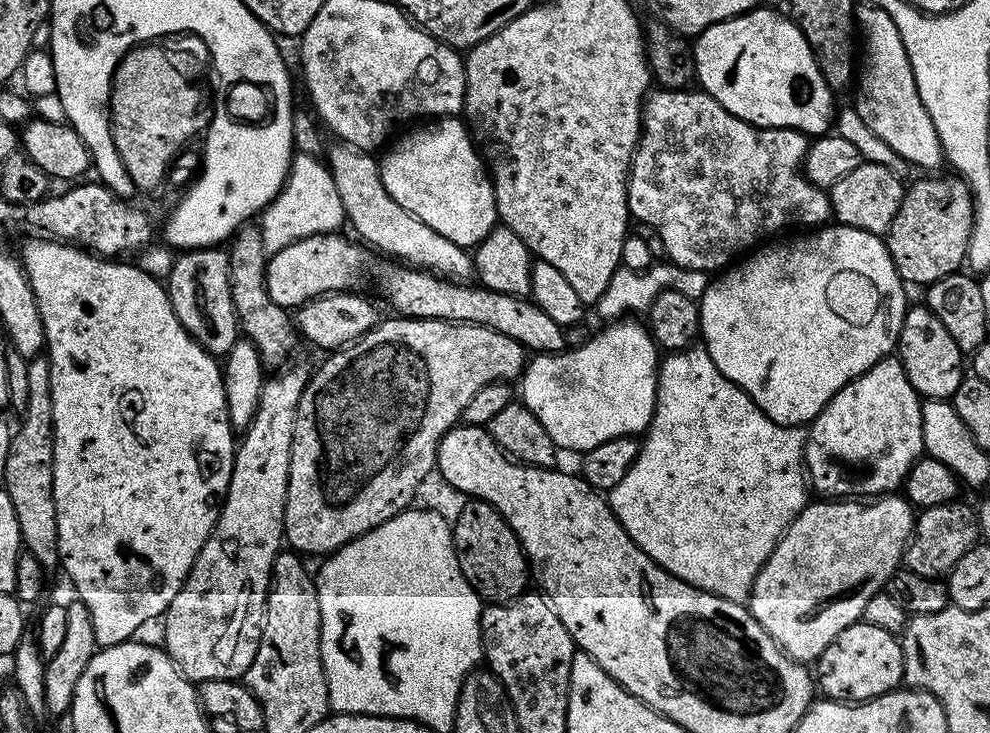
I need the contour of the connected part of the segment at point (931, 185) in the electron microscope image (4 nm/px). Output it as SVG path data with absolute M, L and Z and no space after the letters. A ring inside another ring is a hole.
M928 174L925 175L928 176L925 180L916 180L913 184L907 185L902 202L898 206L898 214L886 233L888 253L892 255L892 261L898 270L900 279L908 286L912 284L927 286L961 271L968 255L968 243L974 222L972 191L968 189L967 182L961 180L959 175L936 175L940 174Z

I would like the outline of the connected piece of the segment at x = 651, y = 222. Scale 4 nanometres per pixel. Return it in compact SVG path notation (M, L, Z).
M656 90L645 99L640 141L632 156L632 168L628 171L628 211L631 219L633 221L641 220L646 227L653 228L656 231L656 236L660 239L660 244L664 247L668 254L667 259L671 263L690 270L716 274L727 269L741 254L755 249L761 242L772 238L767 238L767 236L772 236L775 232L782 231L783 228L792 228L795 224L801 224L804 227L801 229L815 230L827 225L833 219L832 203L828 201L827 191L819 188L817 184L810 183L804 176L804 156L808 152L810 143L809 137L805 133L796 132L792 128L758 128L755 124L747 124L742 118L730 114L730 110L723 108L707 92L703 90L692 91Z

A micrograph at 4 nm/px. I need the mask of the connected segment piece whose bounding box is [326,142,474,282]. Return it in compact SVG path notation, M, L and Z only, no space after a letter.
M343 142L333 145L327 151L326 162L340 194L345 217L358 232L357 237L361 241L373 249L378 248L376 250L387 257L411 267L435 272L445 279L464 282L473 275L474 260L467 249L458 247L436 230L431 230L430 226L414 218L391 198L389 191L382 185L379 161L373 155L351 148Z

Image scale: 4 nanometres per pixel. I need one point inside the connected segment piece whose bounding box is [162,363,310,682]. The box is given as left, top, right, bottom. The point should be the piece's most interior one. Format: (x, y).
(212, 629)

